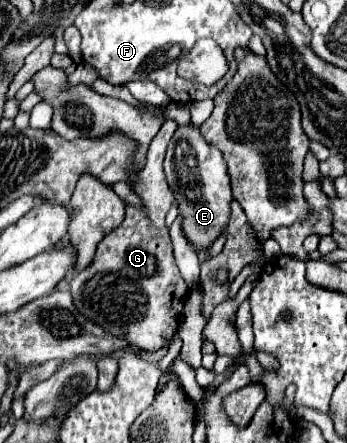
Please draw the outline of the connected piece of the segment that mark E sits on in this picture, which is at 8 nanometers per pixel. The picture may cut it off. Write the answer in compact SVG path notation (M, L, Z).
M179 126L167 146L167 156L165 156L165 176L169 182L171 192L177 198L181 216L183 216L183 232L189 238L189 242L199 250L199 248L209 248L213 240L227 228L229 220L229 204L231 204L231 184L229 184L229 174L227 174L227 164L219 150L211 144L205 142L203 134L199 132L199 126Z

